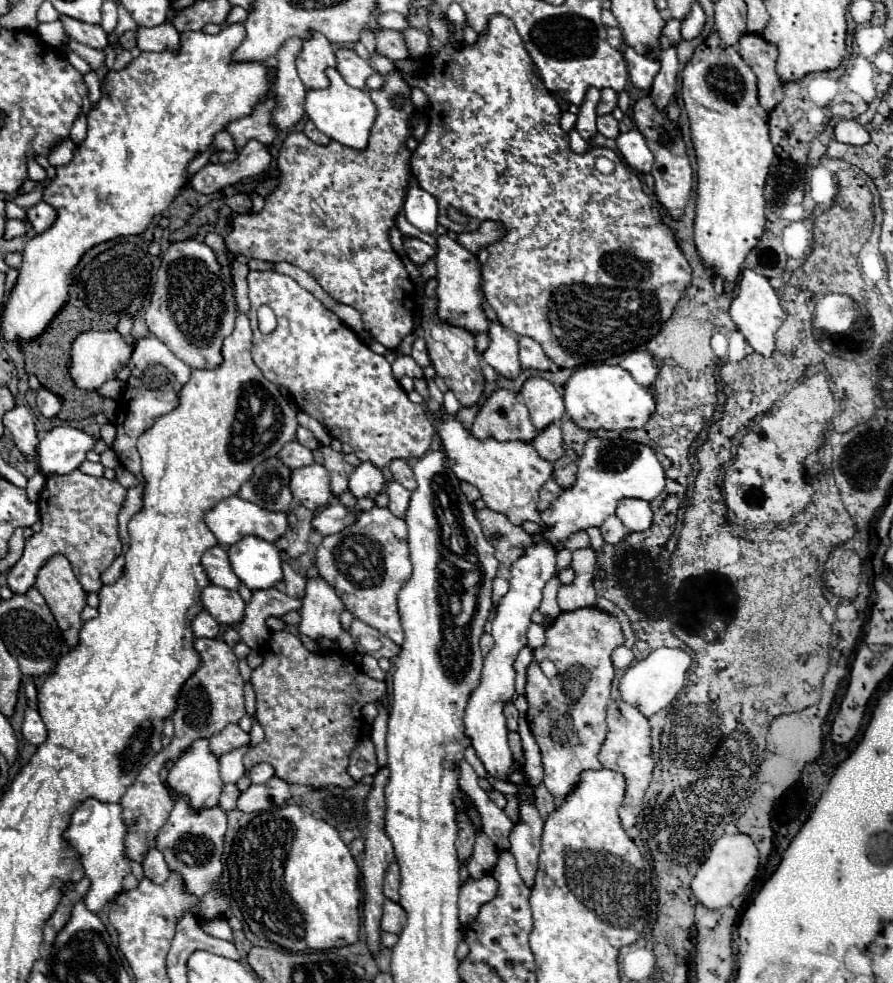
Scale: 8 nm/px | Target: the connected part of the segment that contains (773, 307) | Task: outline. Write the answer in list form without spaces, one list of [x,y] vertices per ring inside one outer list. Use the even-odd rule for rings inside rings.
[[[743,270],[741,272],[741,280],[739,280],[739,288],[737,288],[737,296],[731,300],[729,306],[729,314],[737,326],[737,330],[745,336],[745,340],[751,344],[751,348],[763,356],[771,356],[775,350],[775,332],[781,326],[781,322],[785,320],[785,312],[779,304],[779,296],[775,290],[767,290],[767,286],[771,288],[769,280],[753,270]]]

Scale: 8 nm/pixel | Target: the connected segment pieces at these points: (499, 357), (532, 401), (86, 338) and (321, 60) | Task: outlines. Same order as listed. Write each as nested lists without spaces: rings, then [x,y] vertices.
[[[497,320],[489,322],[489,346],[481,354],[481,358],[493,366],[505,378],[517,378],[521,370],[521,362],[517,356],[517,338],[503,328]]]
[[[533,376],[525,380],[519,396],[527,404],[531,422],[537,430],[543,430],[543,426],[549,426],[551,422],[563,418],[561,390],[545,378]]]
[[[115,330],[111,332],[83,332],[71,344],[71,358],[69,358],[69,376],[79,390],[97,390],[107,380],[113,380],[117,372],[125,366],[127,358],[131,356],[131,342],[123,340]]]
[[[309,30],[309,38],[303,40],[303,48],[295,60],[297,72],[305,88],[327,88],[327,76],[323,74],[325,68],[335,66],[333,44],[317,30]]]

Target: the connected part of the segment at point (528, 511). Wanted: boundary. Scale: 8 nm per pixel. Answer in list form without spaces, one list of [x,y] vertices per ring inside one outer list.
[[[441,406],[439,410],[439,420],[433,418],[435,422],[435,430],[441,438],[441,448],[443,448],[443,454],[445,454],[445,466],[459,478],[459,480],[465,480],[469,484],[473,484],[479,492],[481,492],[481,498],[485,500],[487,508],[495,510],[495,512],[501,512],[509,518],[509,522],[513,524],[521,524],[525,520],[531,520],[531,522],[537,522],[541,524],[541,518],[539,518],[539,510],[537,510],[537,500],[539,500],[539,490],[541,486],[551,478],[551,462],[539,458],[539,454],[535,454],[535,450],[531,450],[529,444],[525,442],[519,442],[519,440],[511,440],[511,442],[499,442],[495,440],[493,436],[487,436],[485,440],[479,440],[475,438],[455,416],[447,414],[447,410]]]

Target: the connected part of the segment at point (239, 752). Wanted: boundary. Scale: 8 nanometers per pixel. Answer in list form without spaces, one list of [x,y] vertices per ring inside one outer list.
[[[245,744],[245,746],[241,746],[241,748],[237,748],[237,750],[229,752],[229,754],[225,754],[225,756],[219,760],[219,764],[225,766],[225,782],[237,782],[241,776],[245,776],[243,756],[245,756],[245,752],[247,752],[249,748],[251,748],[251,746]]]

